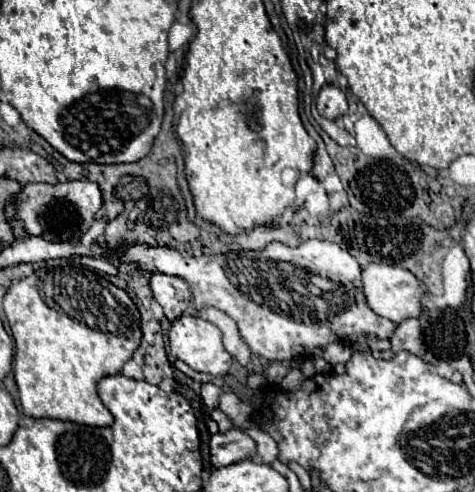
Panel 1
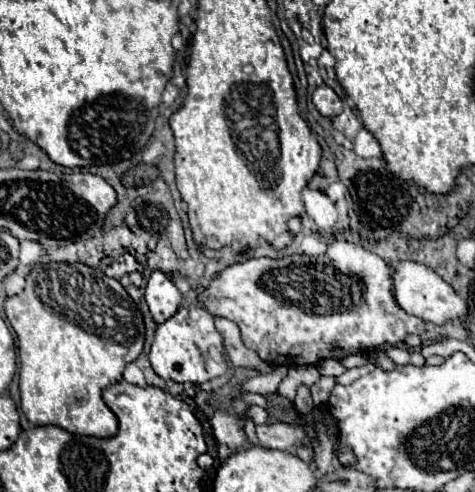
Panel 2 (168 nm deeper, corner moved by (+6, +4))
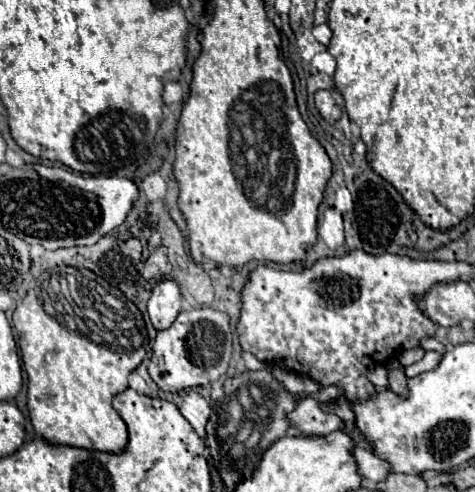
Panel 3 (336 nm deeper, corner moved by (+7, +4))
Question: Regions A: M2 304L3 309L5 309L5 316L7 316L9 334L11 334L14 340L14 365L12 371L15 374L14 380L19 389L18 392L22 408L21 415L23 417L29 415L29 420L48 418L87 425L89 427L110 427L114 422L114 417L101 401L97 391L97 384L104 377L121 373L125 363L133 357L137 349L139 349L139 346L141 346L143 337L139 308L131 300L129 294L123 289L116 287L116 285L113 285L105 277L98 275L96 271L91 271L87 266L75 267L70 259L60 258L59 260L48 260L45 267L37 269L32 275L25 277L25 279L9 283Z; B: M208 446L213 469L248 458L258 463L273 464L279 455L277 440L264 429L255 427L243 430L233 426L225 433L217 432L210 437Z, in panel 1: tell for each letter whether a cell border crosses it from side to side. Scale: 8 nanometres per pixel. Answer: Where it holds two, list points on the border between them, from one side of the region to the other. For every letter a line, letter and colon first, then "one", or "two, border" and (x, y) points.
A: one
B: two, border (246, 430), (257, 446), (257, 452), (249, 457)

